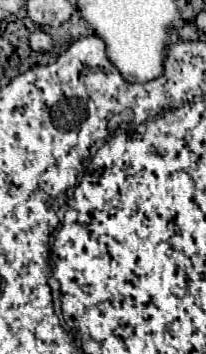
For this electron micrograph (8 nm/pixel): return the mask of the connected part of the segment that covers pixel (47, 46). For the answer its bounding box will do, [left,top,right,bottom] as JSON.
[29,30,53,52]

